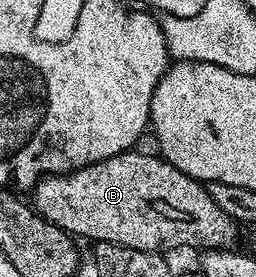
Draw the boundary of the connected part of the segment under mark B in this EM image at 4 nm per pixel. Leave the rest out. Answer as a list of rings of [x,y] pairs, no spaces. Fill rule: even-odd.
[[[141,149],[124,151],[98,163],[81,167],[67,175],[46,175],[31,188],[31,206],[48,223],[54,223],[68,235],[93,239],[94,244],[114,243],[127,249],[170,253],[180,247],[200,249],[229,249],[237,239],[238,224],[211,201],[206,184],[187,177],[160,154],[144,155]]]

